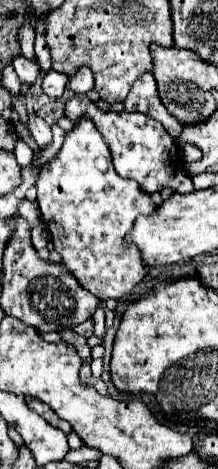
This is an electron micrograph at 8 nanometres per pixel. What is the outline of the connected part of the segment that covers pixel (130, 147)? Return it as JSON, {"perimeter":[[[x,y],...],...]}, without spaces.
{"perimeter":[[[75,95],[67,101],[65,105],[65,115],[71,121],[77,121],[81,117],[89,117],[99,133],[103,135],[105,143],[111,149],[113,155],[113,167],[115,171],[123,177],[123,179],[133,179],[137,181],[137,185],[147,191],[161,191],[161,189],[173,189],[177,193],[191,193],[193,191],[193,181],[191,175],[183,171],[181,165],[177,165],[177,157],[175,157],[175,141],[173,137],[167,133],[167,129],[157,123],[155,119],[143,115],[143,113],[129,113],[129,111],[101,111],[93,105],[93,101],[87,95]]]}

